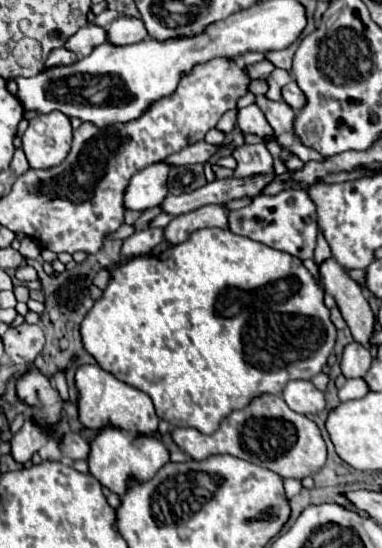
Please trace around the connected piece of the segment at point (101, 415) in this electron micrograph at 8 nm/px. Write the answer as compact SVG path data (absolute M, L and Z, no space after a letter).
M81 365L75 373L75 383L79 387L79 419L85 427L103 429L113 425L129 435L151 435L157 431L159 417L147 393L115 379L99 365Z

